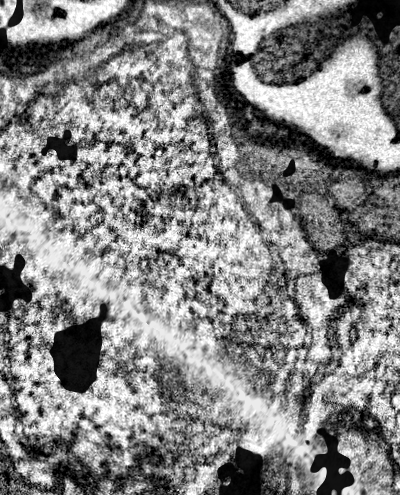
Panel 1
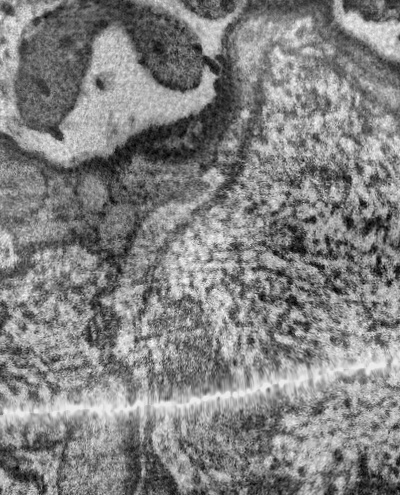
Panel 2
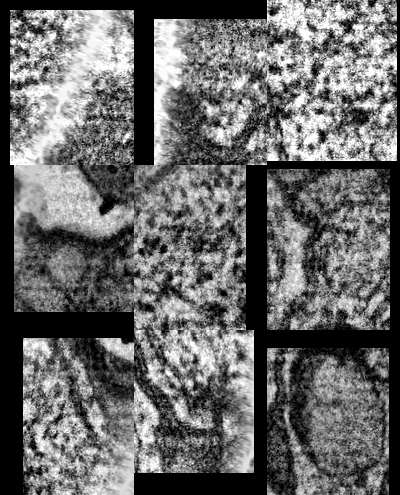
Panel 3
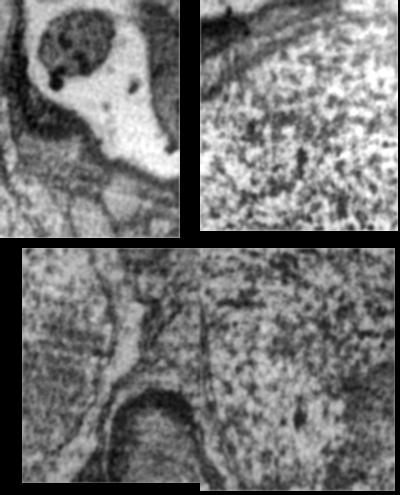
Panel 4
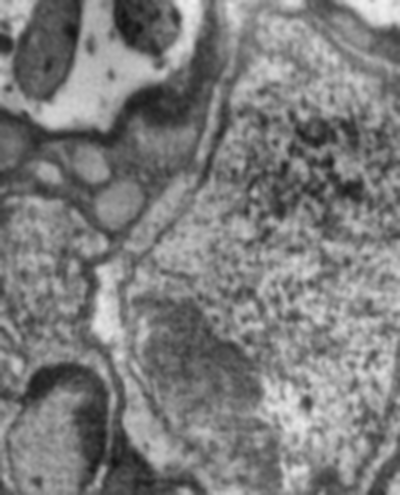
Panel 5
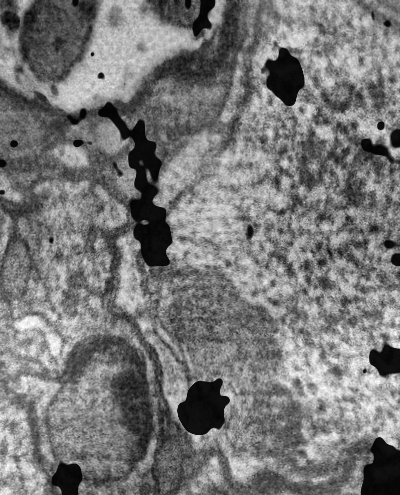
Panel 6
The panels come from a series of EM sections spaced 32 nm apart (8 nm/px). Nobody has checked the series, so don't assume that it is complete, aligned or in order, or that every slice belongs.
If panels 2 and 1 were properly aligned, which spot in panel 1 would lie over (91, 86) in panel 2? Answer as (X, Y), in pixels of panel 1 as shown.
(369, 94)

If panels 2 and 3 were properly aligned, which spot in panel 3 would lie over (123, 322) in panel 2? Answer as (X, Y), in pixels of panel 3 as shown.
(294, 255)

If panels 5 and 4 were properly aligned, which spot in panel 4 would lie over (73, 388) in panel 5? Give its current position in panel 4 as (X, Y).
(145, 412)

